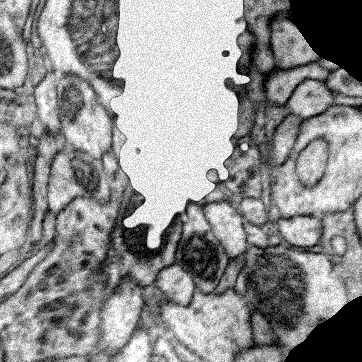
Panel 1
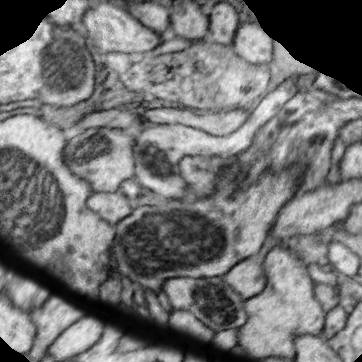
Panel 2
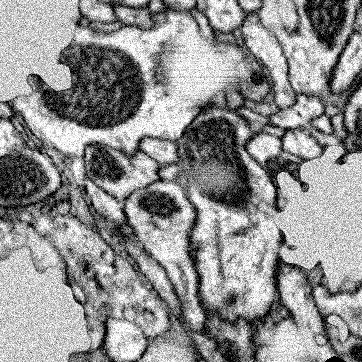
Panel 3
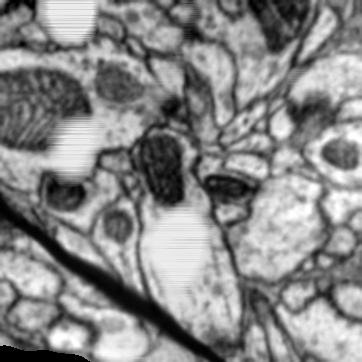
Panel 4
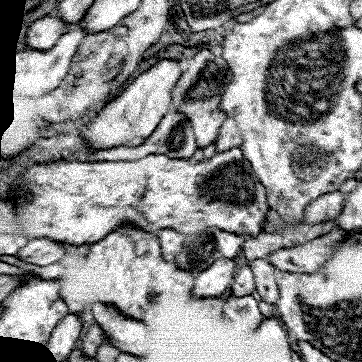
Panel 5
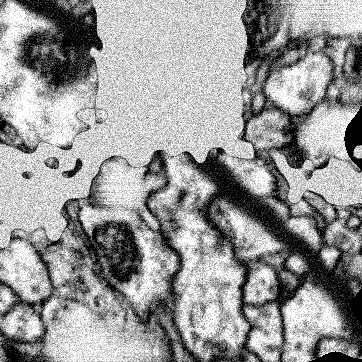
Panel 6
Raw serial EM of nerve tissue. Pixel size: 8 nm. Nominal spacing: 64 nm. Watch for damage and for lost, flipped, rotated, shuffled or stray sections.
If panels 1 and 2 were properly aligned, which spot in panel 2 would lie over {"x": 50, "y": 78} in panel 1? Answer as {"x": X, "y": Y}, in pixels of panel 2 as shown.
{"x": 66, "y": 128}

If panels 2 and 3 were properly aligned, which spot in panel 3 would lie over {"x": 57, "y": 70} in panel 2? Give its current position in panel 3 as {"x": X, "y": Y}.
{"x": 14, "y": 167}

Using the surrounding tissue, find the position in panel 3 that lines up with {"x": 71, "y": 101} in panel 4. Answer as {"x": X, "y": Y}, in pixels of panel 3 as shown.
{"x": 127, "y": 84}

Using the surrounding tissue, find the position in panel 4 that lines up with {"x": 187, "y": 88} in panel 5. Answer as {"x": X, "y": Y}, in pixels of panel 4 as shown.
{"x": 79, "y": 224}

